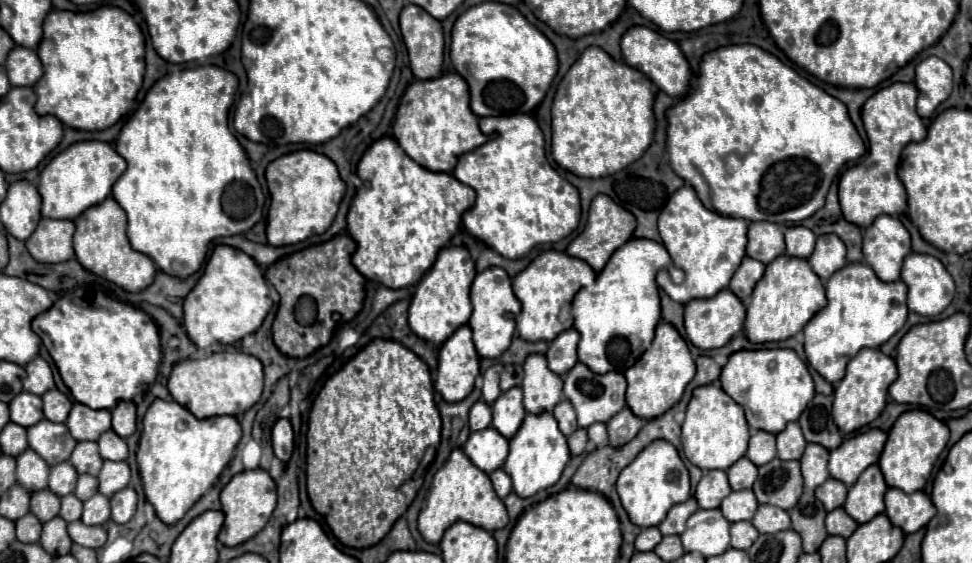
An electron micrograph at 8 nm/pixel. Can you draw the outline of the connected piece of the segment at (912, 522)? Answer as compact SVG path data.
M891 487L885 493L885 513L893 525L899 525L905 533L915 533L935 515L935 505L923 491L903 493Z

